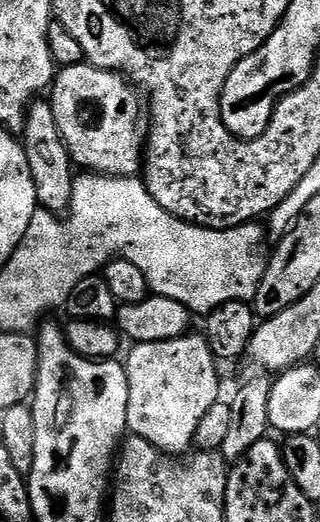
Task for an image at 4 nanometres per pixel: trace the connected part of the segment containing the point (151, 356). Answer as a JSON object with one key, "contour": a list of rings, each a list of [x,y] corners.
{"contour":[[[189,334],[170,338],[164,342],[142,342],[129,347],[128,360],[123,361],[126,382],[130,386],[130,402],[126,406],[128,432],[146,438],[160,452],[184,454],[193,447],[198,422],[206,415],[206,410],[221,399],[220,376],[216,373],[218,361],[210,350],[208,341],[200,334]]]}

